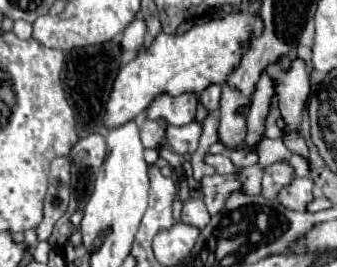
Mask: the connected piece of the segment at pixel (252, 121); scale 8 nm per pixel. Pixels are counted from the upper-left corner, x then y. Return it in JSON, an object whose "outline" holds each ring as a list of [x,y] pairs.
{"outline":[[[265,71],[265,75],[261,75],[261,79],[257,81],[257,89],[253,93],[251,99],[251,107],[247,113],[247,145],[255,145],[261,135],[265,133],[265,119],[267,119],[267,111],[269,111],[269,101],[273,97],[273,79],[269,77],[269,73]]]}

